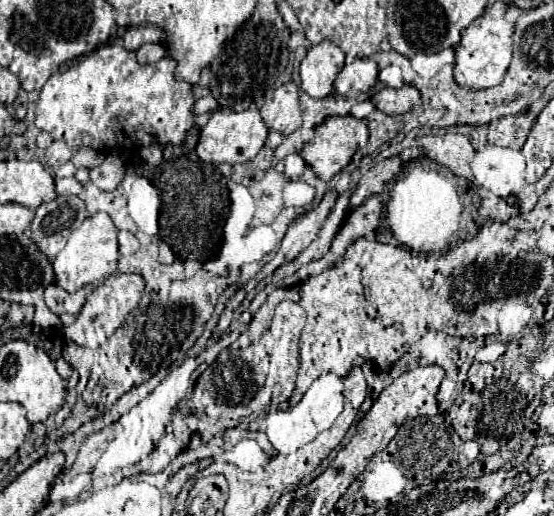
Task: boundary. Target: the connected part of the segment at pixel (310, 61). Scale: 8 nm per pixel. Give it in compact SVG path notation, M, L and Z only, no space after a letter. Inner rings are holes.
M322 41L308 49L300 65L302 89L314 97L324 99L334 89L334 79L344 67L344 53L330 41Z

